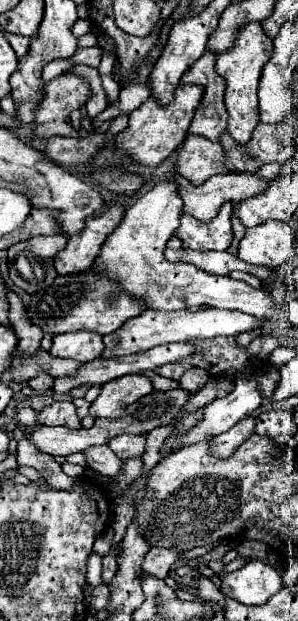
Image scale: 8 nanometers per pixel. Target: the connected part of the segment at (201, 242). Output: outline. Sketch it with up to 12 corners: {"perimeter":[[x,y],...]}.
{"perimeter":[[231,203],[203,223],[181,213],[183,247],[225,251],[233,241]]}

